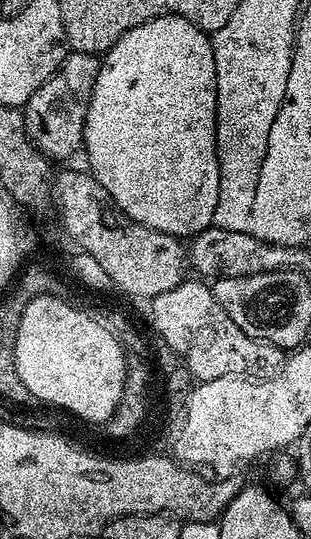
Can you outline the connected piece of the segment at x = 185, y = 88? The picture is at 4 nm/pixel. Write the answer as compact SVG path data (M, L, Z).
M161 16L152 18L132 30L128 30L101 57L98 66L98 77L88 102L86 125L82 135L84 157L90 165L88 171L91 176L108 190L114 204L128 218L137 224L148 226L152 230L160 230L169 236L179 238L193 238L205 228L214 224L214 211L218 205L220 194L220 166L218 165L218 143L216 130L218 129L218 87L216 86L216 62L214 61L214 46L211 37L202 32L192 22L179 16Z

